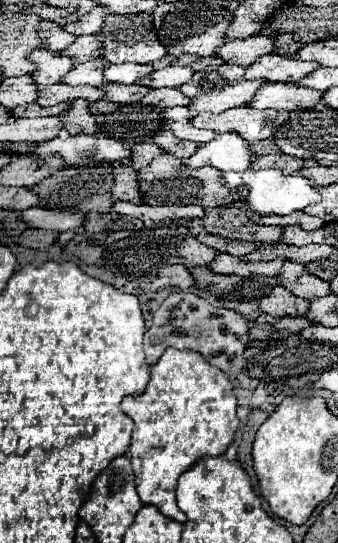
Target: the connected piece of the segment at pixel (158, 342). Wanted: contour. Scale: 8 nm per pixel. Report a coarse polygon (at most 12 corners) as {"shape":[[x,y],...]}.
{"shape":[[173,293],[145,331],[147,365],[167,347],[227,375],[245,367],[243,315]]}

